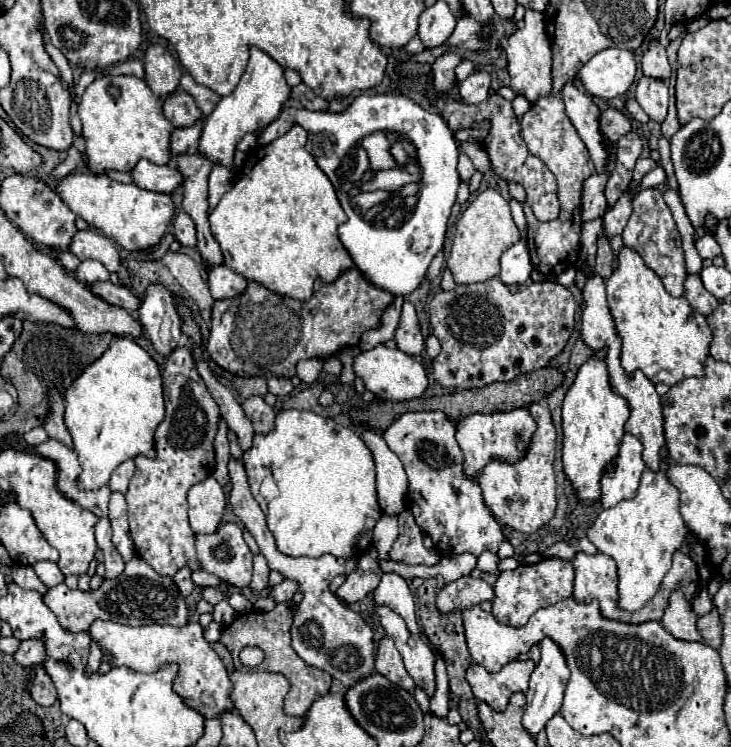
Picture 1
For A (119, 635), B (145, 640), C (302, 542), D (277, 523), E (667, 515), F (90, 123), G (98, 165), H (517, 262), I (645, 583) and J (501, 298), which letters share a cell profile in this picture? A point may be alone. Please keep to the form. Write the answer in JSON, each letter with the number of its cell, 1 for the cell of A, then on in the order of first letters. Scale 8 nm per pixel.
{"A":1,"B":1,"C":2,"D":2,"E":3,"F":4,"G":4,"H":5,"I":3,"J":6}

